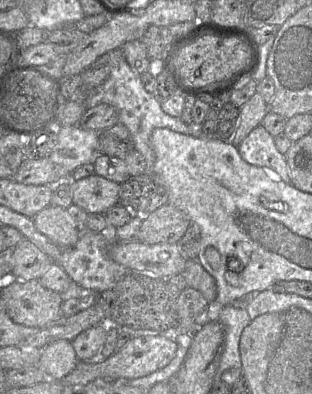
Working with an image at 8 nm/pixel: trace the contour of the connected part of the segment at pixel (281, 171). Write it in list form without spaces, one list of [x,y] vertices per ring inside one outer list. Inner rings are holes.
[[[262,125],[254,128],[237,148],[249,164],[260,166],[270,173],[275,172],[279,180],[291,183],[285,154],[277,149],[275,138]]]

